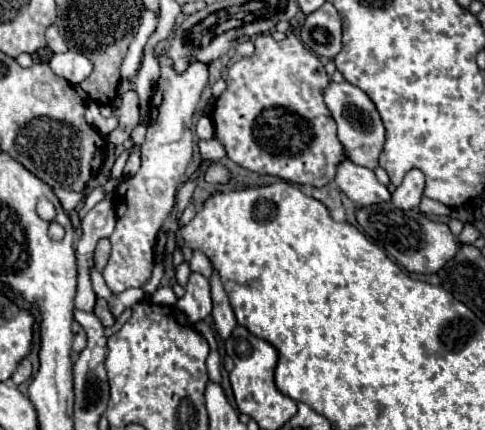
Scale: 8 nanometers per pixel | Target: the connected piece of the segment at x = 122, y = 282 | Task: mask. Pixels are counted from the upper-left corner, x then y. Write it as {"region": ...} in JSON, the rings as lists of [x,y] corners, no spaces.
{"region":[[[159,56],[159,66],[161,66],[161,78],[155,96],[151,100],[151,110],[149,110],[151,120],[149,120],[145,144],[141,148],[141,168],[135,176],[125,178],[115,190],[115,196],[123,196],[123,198],[117,200],[115,204],[117,224],[115,224],[115,232],[111,235],[112,253],[103,268],[103,278],[111,288],[111,292],[115,294],[131,286],[145,286],[151,278],[151,270],[155,264],[153,244],[157,242],[157,234],[167,214],[173,210],[177,184],[185,174],[187,164],[191,162],[191,152],[193,152],[191,118],[193,112],[197,110],[197,104],[201,100],[209,76],[207,64],[201,62],[193,62],[187,68],[187,72],[183,72],[181,76],[171,70],[171,62],[165,56]]]}

